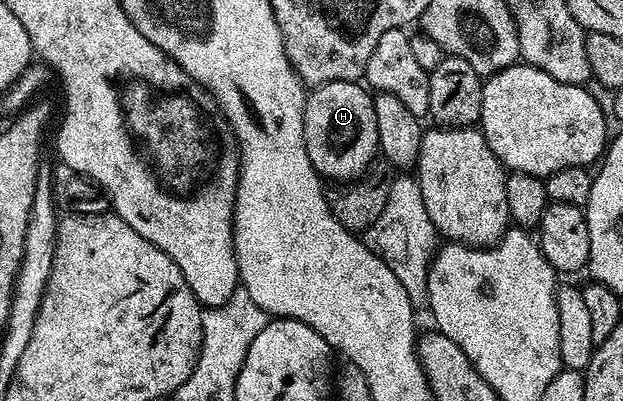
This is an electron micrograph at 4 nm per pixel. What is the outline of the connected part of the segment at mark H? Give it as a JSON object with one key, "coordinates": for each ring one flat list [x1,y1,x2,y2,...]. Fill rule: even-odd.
{"coordinates":[[332,81,331,83,323,83,322,86,313,88,306,96,304,145,308,149,308,159,312,161,312,165,317,169,323,180,357,180,375,162,376,156,379,154,376,109,374,108,371,92,361,82,345,83,344,81]]}

